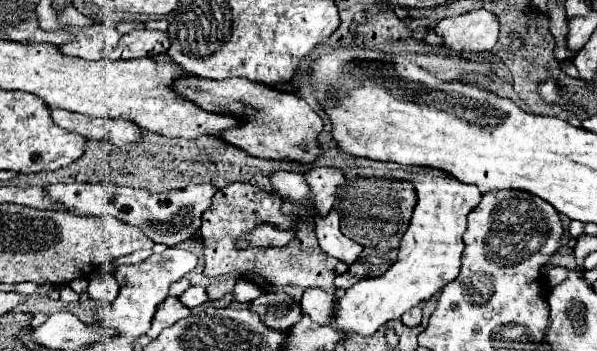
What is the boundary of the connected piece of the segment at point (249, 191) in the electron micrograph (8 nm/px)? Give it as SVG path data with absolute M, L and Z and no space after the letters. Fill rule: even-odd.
M231 183L219 189L213 197L211 207L203 213L203 223L199 227L199 237L205 243L205 277L239 273L241 277L247 277L249 281L259 285L263 291L287 291L295 301L301 299L307 287L321 287L323 291L335 293L335 277L343 275L349 267L343 261L329 257L321 251L315 227L311 227L311 223L303 223L297 237L281 249L249 247L239 251L235 247L235 239L241 233L251 231L251 227L257 227L259 223L275 223L275 227L287 227L287 219L279 215L279 207L281 199L277 193L267 193L255 185Z

